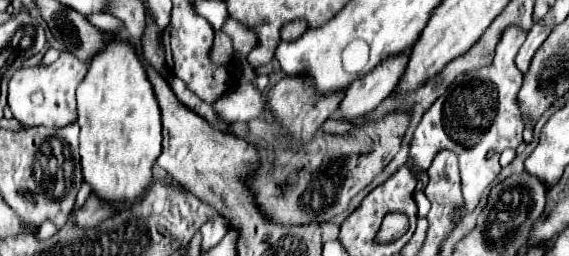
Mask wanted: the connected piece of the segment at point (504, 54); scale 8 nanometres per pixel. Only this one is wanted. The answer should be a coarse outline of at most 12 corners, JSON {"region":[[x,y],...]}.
{"region":[[510,25],[494,61],[458,75],[414,131],[414,171],[452,149],[472,211],[522,143]]}

